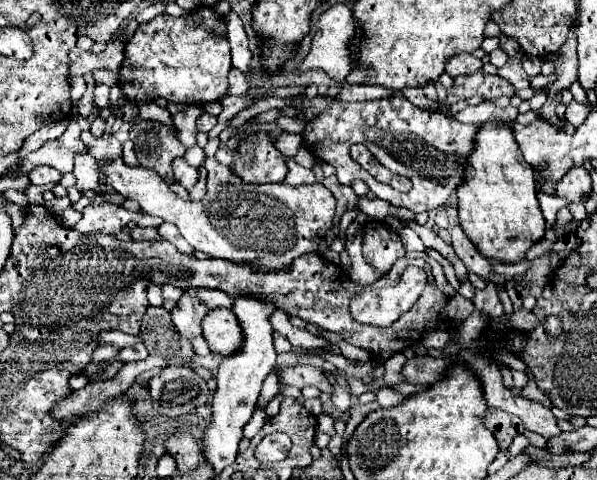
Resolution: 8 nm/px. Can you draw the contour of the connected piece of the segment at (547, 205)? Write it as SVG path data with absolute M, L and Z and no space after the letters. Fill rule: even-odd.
M539 193L537 199L539 199L539 205L541 205L541 211L543 211L543 217L545 217L547 225L555 223L555 213L557 213L563 205L555 205L555 199L549 199L549 195L545 195L545 193Z

